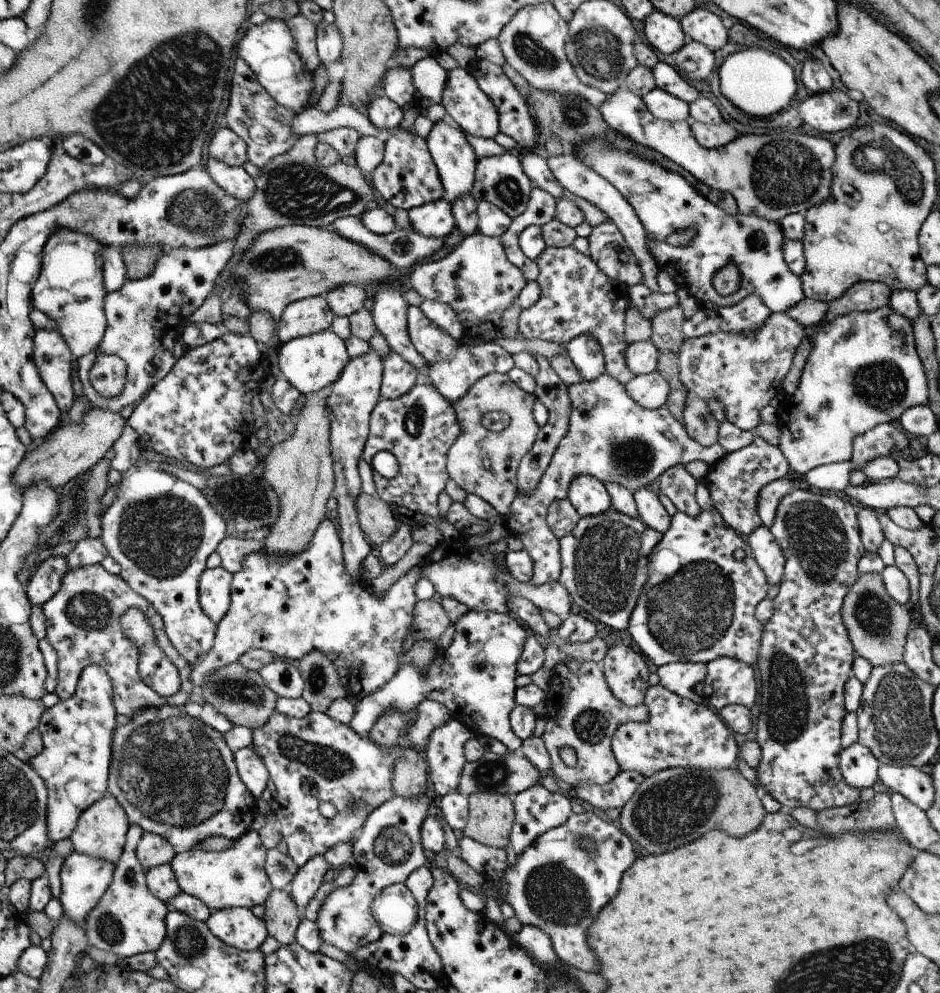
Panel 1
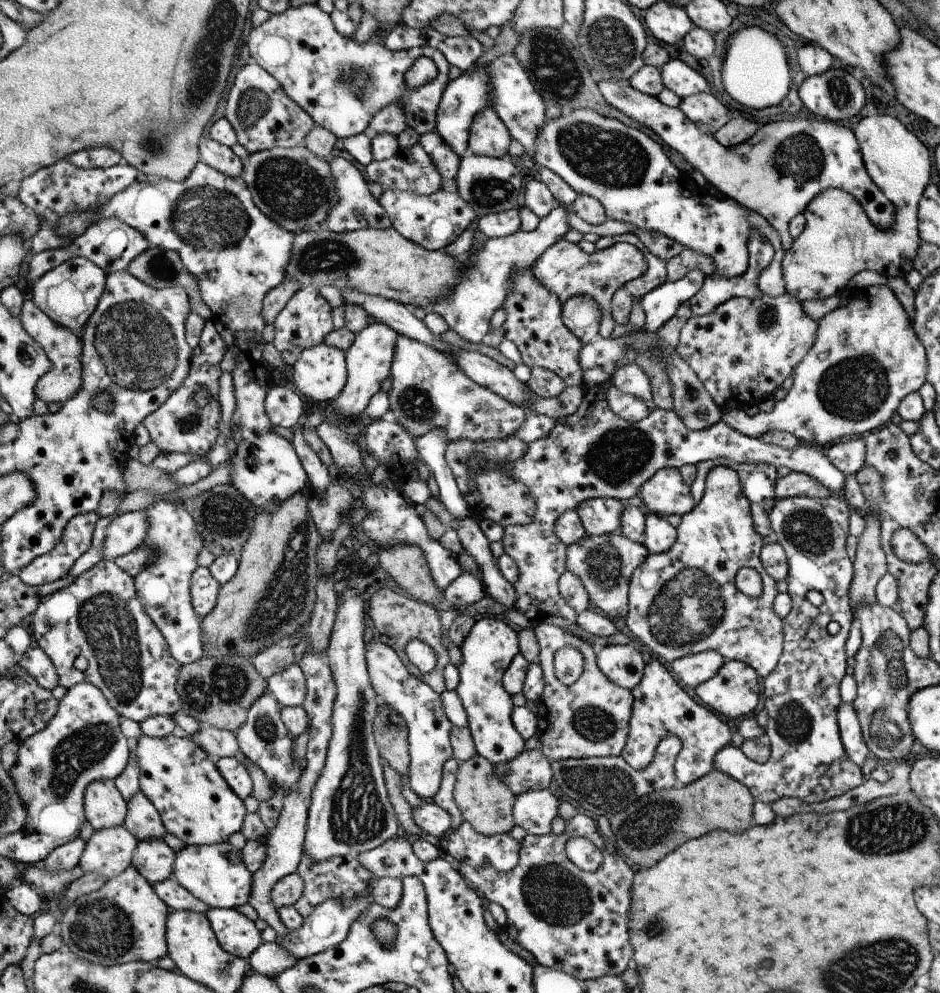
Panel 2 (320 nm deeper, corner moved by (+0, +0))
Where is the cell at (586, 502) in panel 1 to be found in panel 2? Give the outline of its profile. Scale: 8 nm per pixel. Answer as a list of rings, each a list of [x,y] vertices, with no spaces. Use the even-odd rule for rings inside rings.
[[[598,497],[585,500],[576,508],[588,535],[612,534],[620,530],[620,516],[624,514],[618,499]]]

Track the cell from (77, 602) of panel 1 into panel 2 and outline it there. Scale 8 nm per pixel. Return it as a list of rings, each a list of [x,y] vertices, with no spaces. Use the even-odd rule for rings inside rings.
[[[102,559],[92,568],[83,572],[66,588],[43,598],[38,608],[29,617],[28,624],[34,631],[36,646],[45,649],[56,666],[60,684],[65,688],[87,682],[96,685],[106,696],[110,705],[124,718],[142,723],[158,715],[172,716],[183,709],[176,692],[176,682],[181,664],[172,655],[165,635],[145,611],[137,595],[136,580],[113,559]],[[78,656],[88,659],[88,668],[80,671],[74,667]]]

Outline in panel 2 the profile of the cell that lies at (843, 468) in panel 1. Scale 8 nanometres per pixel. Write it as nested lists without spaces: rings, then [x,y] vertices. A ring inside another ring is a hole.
[[[850,437],[825,449],[830,462],[845,475],[855,475],[865,466],[866,443],[864,437]]]

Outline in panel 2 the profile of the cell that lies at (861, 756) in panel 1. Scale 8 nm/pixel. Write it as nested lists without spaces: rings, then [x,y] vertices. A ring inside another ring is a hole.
[[[842,703],[837,710],[841,741],[849,759],[859,767],[871,756],[861,734],[861,724],[853,703]]]

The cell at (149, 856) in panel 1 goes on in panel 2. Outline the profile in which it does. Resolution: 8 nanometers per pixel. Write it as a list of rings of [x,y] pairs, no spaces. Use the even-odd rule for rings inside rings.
[[[140,790],[128,803],[128,814],[123,824],[139,841],[166,836],[158,810]]]

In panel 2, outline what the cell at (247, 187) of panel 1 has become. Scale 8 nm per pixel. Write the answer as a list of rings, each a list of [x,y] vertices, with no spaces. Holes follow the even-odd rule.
[[[211,137],[204,138],[201,146],[202,160],[207,165],[218,169],[226,176],[235,177],[241,174],[243,162],[229,146],[216,142]]]

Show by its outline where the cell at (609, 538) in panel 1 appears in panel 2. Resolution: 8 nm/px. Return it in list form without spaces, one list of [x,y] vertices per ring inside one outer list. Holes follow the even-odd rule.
[[[622,532],[592,536],[586,534],[577,543],[568,546],[568,570],[585,585],[592,604],[600,607],[612,618],[629,612],[629,584],[634,570],[649,555],[648,549],[631,541]]]

